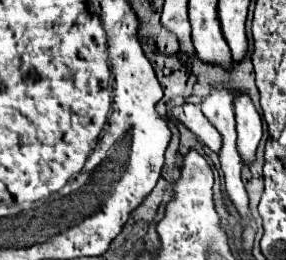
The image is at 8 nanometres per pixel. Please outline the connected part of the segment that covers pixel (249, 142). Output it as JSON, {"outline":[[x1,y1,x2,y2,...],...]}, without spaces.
{"outline":[[241,93,233,105,237,121,237,151,243,163,249,165,255,159,255,151,263,135,263,121,245,93]]}

